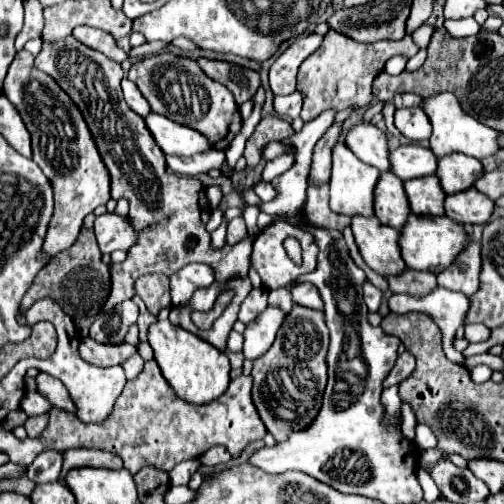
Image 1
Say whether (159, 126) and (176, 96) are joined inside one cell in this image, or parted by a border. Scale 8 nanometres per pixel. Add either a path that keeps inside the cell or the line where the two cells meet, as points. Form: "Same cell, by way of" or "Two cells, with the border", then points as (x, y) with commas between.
Two cells, with the border (152, 112), (159, 113), (164, 117), (168, 117), (169, 120), (200, 131), (209, 139), (210, 145)

